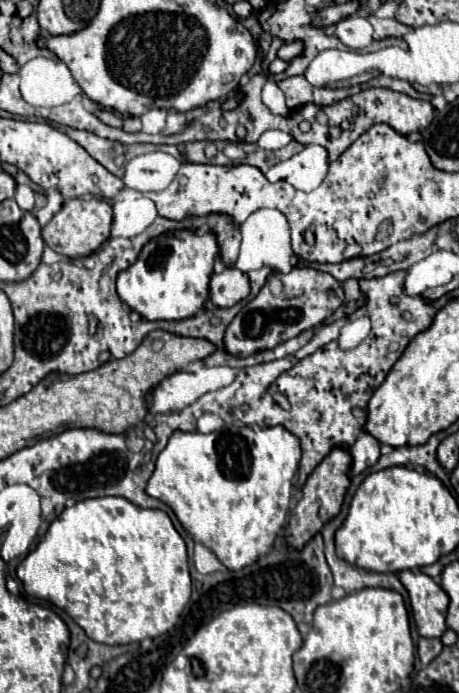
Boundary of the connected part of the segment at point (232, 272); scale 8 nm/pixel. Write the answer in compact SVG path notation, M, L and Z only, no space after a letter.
M226 268L220 274L212 274L210 302L216 308L232 308L250 294L248 276L236 268Z

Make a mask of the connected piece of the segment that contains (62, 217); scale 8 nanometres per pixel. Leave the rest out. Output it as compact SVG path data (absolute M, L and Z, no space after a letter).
M98 198L66 200L60 212L56 212L54 218L42 228L42 240L46 242L48 248L52 248L60 256L80 258L92 254L108 240L110 226L112 226L112 206L106 200Z

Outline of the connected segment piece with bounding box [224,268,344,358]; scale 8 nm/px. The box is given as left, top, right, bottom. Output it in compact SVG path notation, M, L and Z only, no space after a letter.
M292 268L290 274L278 274L278 280L282 282L282 292L278 296L274 296L270 292L270 286L264 284L260 294L252 302L248 302L226 328L226 354L236 358L248 358L256 352L276 348L284 340L296 338L306 328L324 322L344 300L342 284L326 272L314 268Z

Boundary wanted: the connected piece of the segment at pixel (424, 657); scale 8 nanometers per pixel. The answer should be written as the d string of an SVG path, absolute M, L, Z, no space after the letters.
M420 638L418 640L418 656L422 666L428 666L442 650L442 642L440 638Z

